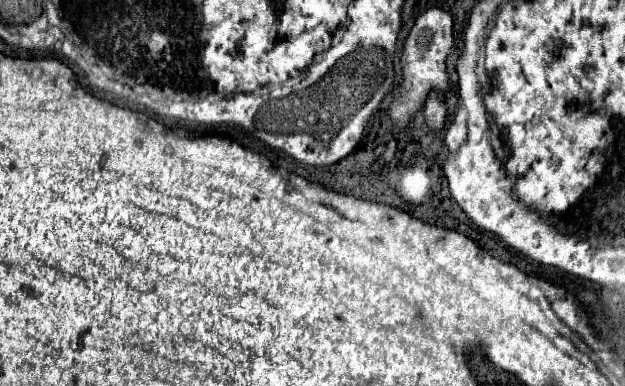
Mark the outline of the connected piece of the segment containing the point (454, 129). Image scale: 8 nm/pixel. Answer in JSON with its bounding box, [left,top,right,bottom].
[444,123,466,151]

